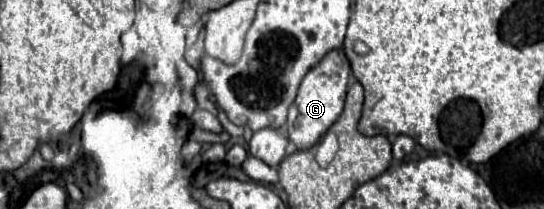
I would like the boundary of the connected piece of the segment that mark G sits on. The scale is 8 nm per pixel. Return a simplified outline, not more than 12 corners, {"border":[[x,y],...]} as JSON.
{"border":[[334,49],[306,73],[283,129],[310,149],[344,109],[352,67]]}

